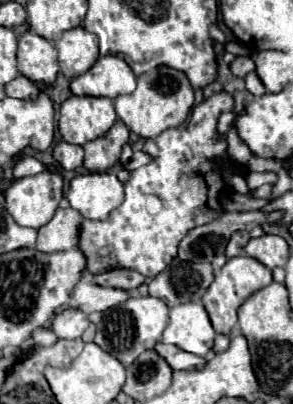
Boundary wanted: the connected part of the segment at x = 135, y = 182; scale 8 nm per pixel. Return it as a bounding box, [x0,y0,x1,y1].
[79,92,233,278]

